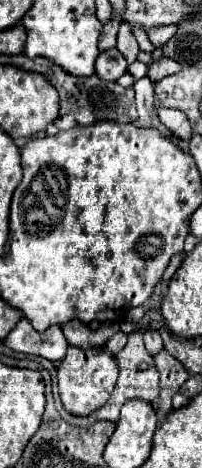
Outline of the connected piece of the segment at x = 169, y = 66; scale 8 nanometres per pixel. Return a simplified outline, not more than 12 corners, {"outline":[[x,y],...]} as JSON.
{"outline":[[167,57],[149,65],[147,77],[161,81],[181,69]]}

